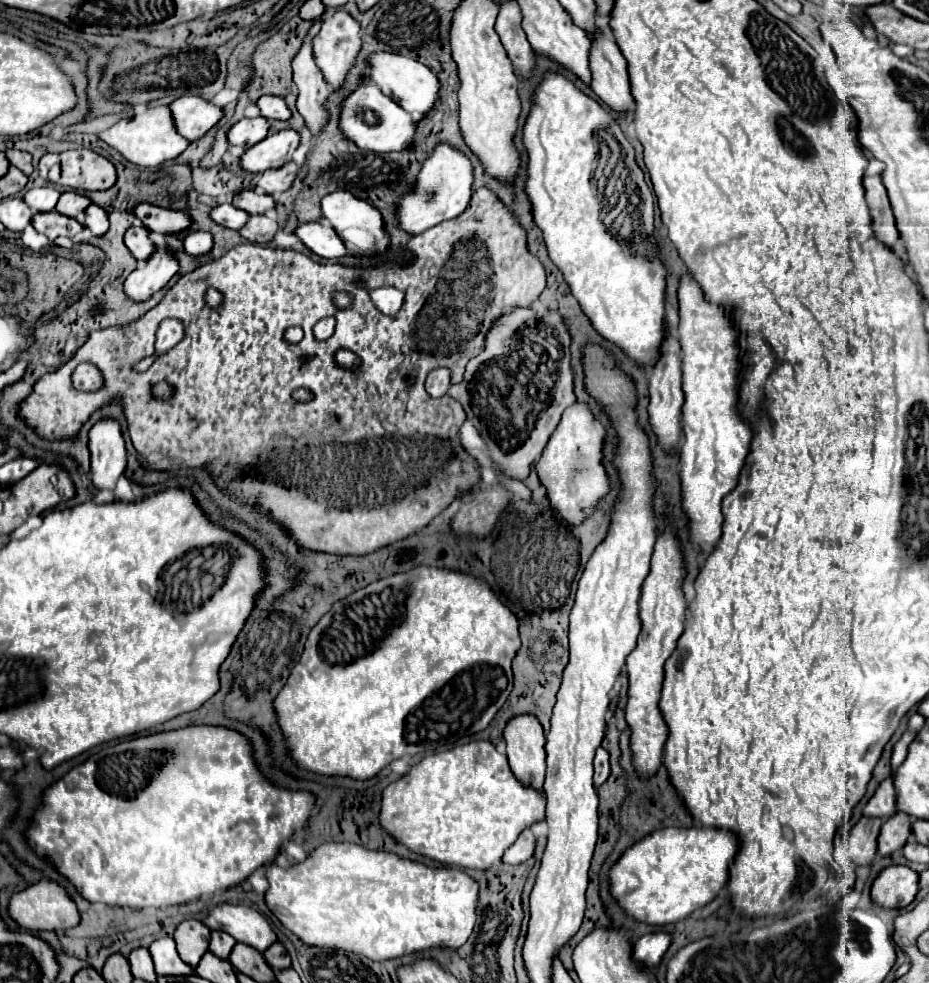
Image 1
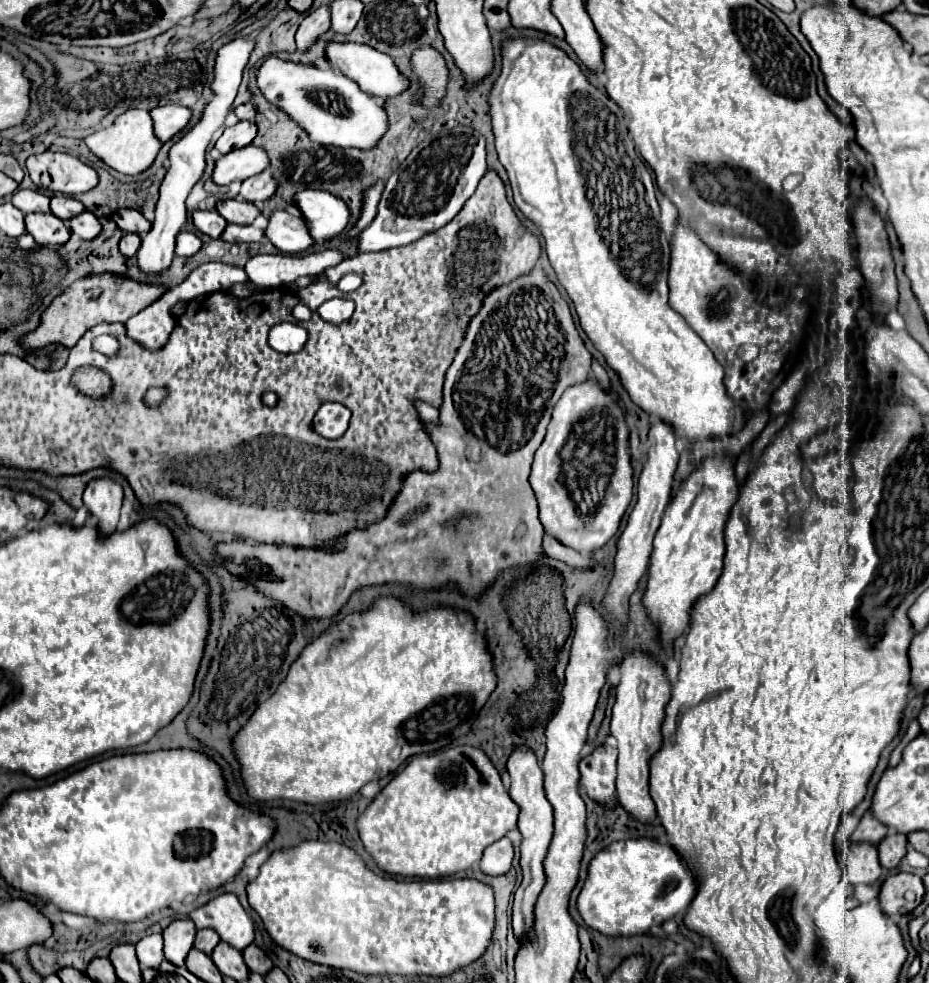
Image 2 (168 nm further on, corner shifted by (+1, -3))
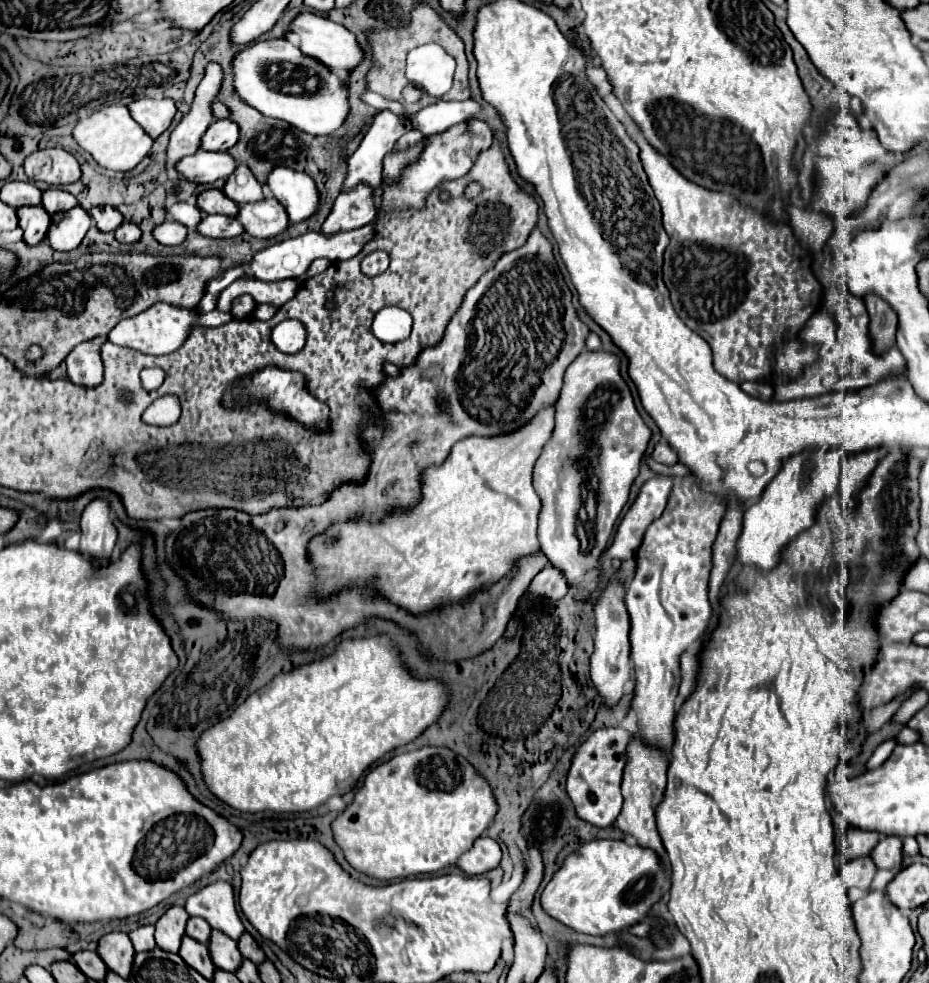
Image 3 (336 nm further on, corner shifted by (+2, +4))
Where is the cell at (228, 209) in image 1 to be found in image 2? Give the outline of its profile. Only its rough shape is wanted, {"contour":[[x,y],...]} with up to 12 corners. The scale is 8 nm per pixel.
{"contour":[[195,211],[193,223],[219,239],[227,221],[217,211]]}

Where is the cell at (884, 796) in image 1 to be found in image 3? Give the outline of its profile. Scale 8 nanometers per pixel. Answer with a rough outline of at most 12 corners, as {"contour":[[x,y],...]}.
{"contour":[[848,828],[842,842],[844,860],[864,858],[880,834]]}

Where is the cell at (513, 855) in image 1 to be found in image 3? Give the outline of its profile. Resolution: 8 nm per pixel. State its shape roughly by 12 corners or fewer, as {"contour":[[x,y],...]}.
{"contour":[[482,836],[458,858],[466,874],[478,876],[500,864],[498,842]]}

